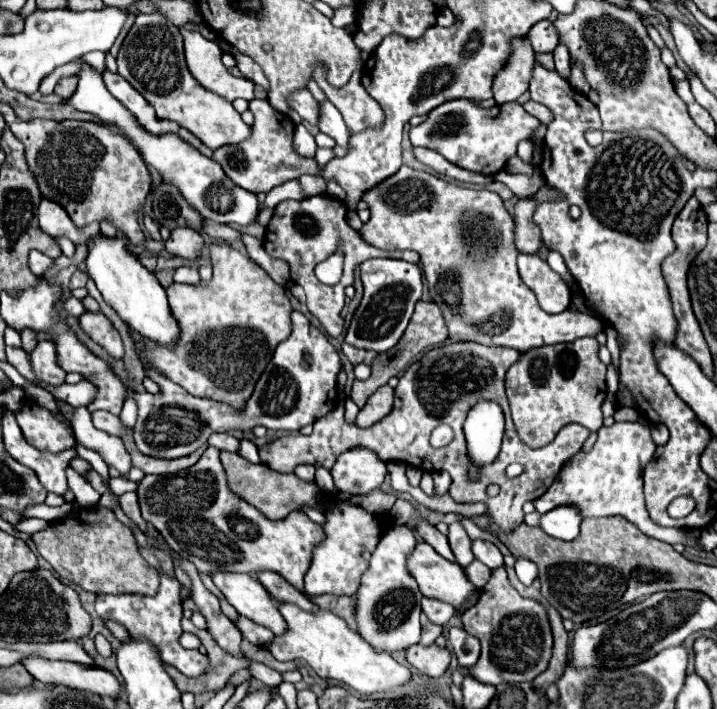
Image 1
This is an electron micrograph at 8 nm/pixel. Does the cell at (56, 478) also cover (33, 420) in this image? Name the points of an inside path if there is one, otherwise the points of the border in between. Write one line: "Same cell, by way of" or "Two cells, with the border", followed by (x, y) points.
Two cells, with the border (15, 413), (17, 422), (24, 434), (24, 439), (30, 445), (36, 447), (36, 449), (56, 454), (74, 448)

